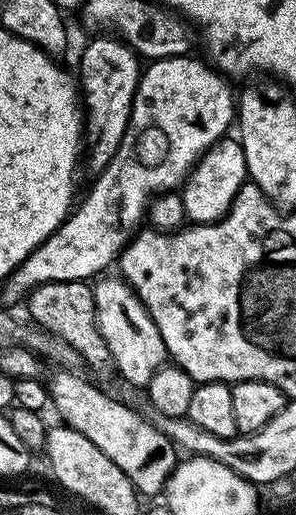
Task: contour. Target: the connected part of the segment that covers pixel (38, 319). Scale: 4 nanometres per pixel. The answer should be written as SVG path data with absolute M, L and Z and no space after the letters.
M71 280L41 284L27 295L26 305L28 313L31 314L30 322L65 341L65 345L77 349L88 368L97 363L97 373L101 373L101 365L110 366L107 342L105 337L101 337L101 329L97 329L95 292L90 282Z

